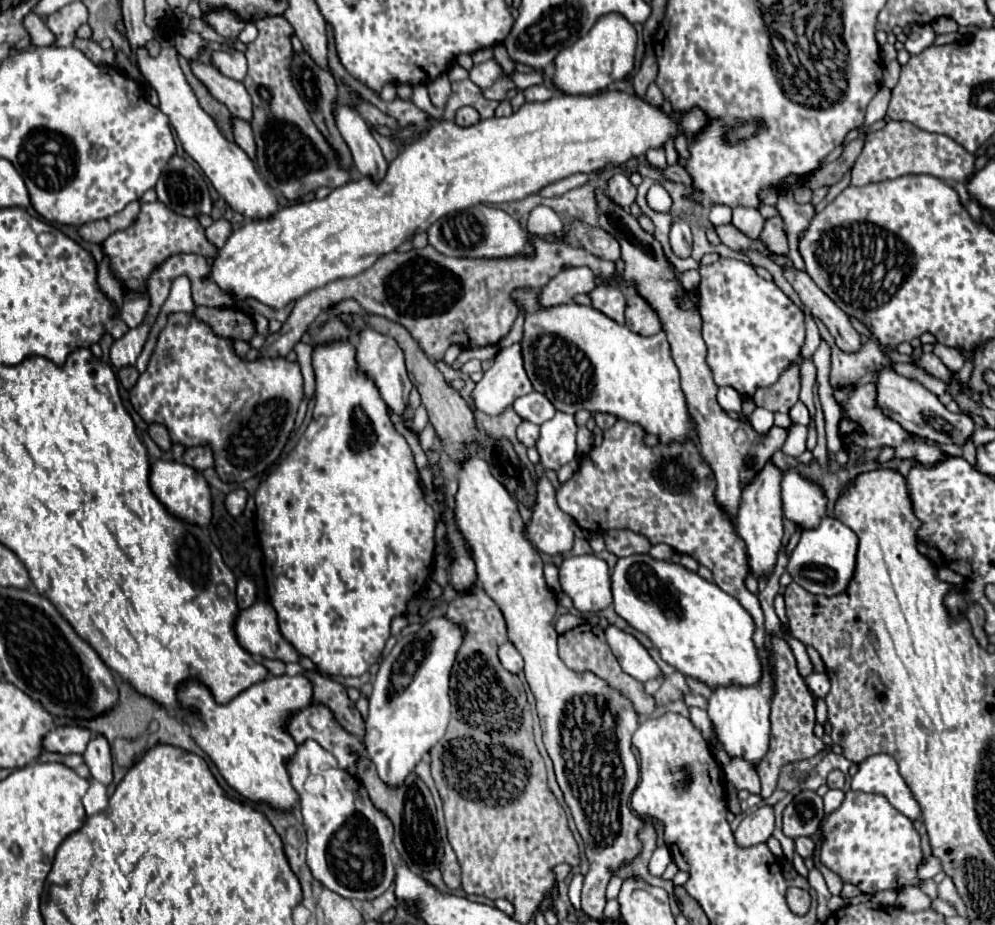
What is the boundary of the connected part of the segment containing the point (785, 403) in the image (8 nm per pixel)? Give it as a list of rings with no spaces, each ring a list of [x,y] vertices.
[[[799,362],[791,366],[791,370],[785,370],[779,378],[779,382],[773,388],[757,390],[753,400],[759,408],[771,410],[771,412],[789,412],[797,400],[799,400]]]

